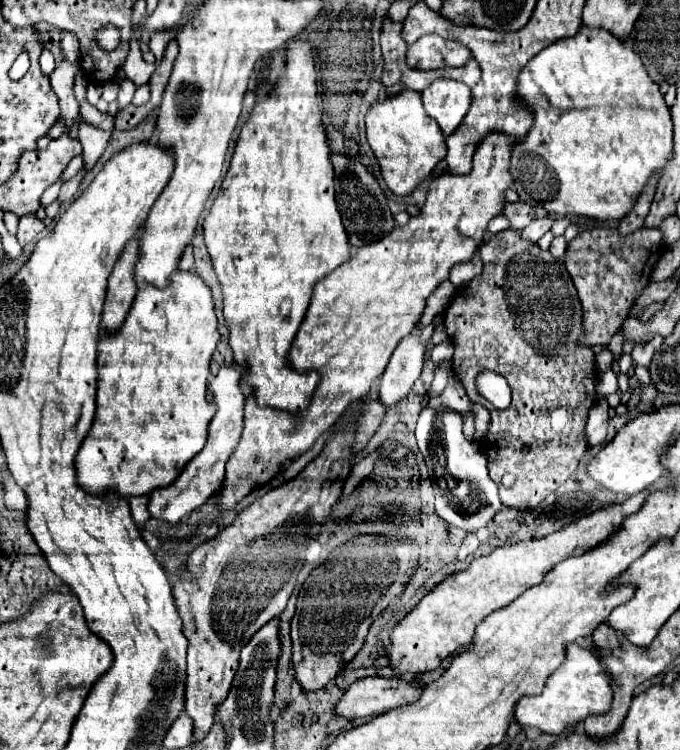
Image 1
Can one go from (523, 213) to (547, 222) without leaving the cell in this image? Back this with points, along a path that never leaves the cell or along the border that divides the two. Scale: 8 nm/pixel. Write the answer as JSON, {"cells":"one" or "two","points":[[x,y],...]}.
{"cells":"two","points":[[522,231],[533,220],[544,218],[548,215]]}

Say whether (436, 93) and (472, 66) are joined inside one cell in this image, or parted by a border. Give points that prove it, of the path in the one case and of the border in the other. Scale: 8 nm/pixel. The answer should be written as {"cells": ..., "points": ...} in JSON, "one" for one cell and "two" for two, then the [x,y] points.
{"cells":"two","points":[[442,75],[453,80],[458,80],[459,82],[464,82],[467,86],[469,86],[469,88],[472,89]]}

